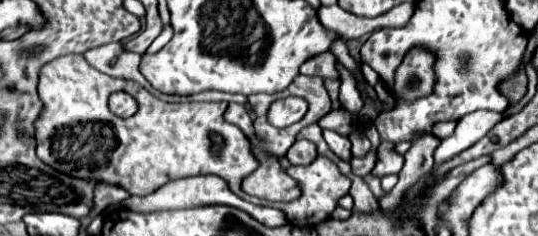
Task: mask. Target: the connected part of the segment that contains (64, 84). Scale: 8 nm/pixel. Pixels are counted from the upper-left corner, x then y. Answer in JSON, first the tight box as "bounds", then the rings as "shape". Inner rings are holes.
{"bounds":[34,55,270,205],"shape":[[[66,55],[66,57],[60,57],[60,59],[54,59],[52,63],[48,63],[48,65],[44,65],[44,67],[42,67],[42,71],[40,71],[40,85],[38,85],[38,95],[40,95],[40,99],[42,99],[42,103],[44,103],[44,109],[42,109],[42,113],[40,113],[40,117],[38,117],[38,121],[34,123],[34,129],[36,129],[36,143],[38,143],[38,145],[36,145],[36,155],[40,157],[40,161],[44,161],[46,165],[50,165],[52,169],[58,169],[60,173],[68,173],[70,177],[82,177],[82,179],[86,179],[86,181],[90,181],[90,179],[94,179],[94,181],[102,181],[102,183],[108,183],[108,185],[118,185],[118,187],[122,187],[122,189],[126,189],[126,191],[128,191],[130,195],[148,195],[148,193],[152,193],[152,191],[156,191],[156,189],[160,187],[160,185],[164,185],[166,181],[172,181],[172,179],[180,179],[180,177],[188,177],[188,175],[202,175],[202,173],[212,173],[212,175],[220,175],[220,177],[222,177],[222,179],[224,179],[224,181],[226,181],[226,183],[230,185],[230,189],[232,189],[232,191],[234,191],[234,193],[236,193],[238,197],[242,197],[242,199],[246,199],[246,201],[250,201],[250,203],[254,203],[254,205],[270,205],[270,201],[262,201],[262,199],[258,199],[258,197],[252,197],[252,195],[248,195],[248,193],[244,193],[244,191],[240,189],[240,183],[242,183],[242,179],[244,179],[246,175],[250,175],[250,173],[254,173],[254,171],[256,171],[256,155],[254,155],[254,151],[252,151],[252,143],[250,143],[250,139],[248,139],[248,137],[244,137],[244,133],[242,133],[242,131],[240,131],[240,129],[238,129],[236,125],[230,125],[230,123],[226,123],[226,121],[224,121],[224,117],[222,117],[222,115],[224,115],[224,111],[226,111],[226,107],[228,107],[229,105],[228,102],[200,103],[200,102],[225,102],[225,101],[215,101],[213,99],[213,96],[215,96],[215,92],[213,91],[206,90],[206,91],[201,91],[200,93],[194,93],[192,95],[182,95],[182,96],[192,96],[192,101],[190,102],[169,103],[167,101],[160,101],[160,99],[156,99],[156,97],[152,97],[152,95],[150,95],[150,93],[148,93],[148,91],[146,91],[144,87],[140,87],[140,85],[138,85],[138,83],[134,83],[134,81],[126,81],[126,79],[114,79],[114,77],[110,77],[110,75],[106,75],[106,73],[100,73],[100,71],[98,71],[98,69],[94,69],[92,65],[88,65],[88,63],[84,61],[84,57],[82,57],[82,55]],[[110,91],[126,91],[128,95],[132,95],[132,97],[134,97],[134,99],[138,101],[138,111],[136,111],[136,113],[134,113],[132,117],[128,117],[128,119],[122,119],[122,117],[116,117],[116,115],[114,115],[114,113],[112,113],[112,111],[108,109],[108,97],[110,97]],[[212,131],[218,131],[218,133],[222,133],[222,135],[224,135],[224,151],[220,153],[220,157],[218,157],[218,155],[212,155],[212,151],[210,151],[210,145],[212,145],[212,143],[210,143],[210,139],[208,139],[208,135],[210,135]]]}

